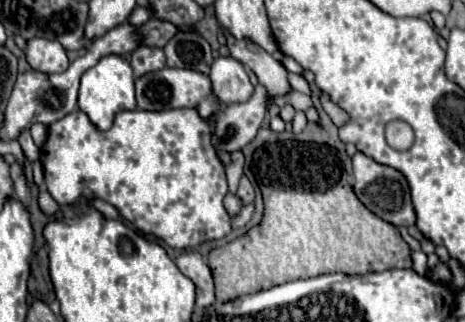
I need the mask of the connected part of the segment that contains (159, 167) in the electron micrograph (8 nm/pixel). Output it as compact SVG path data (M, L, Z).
M135 109L135 111L123 111L123 113L117 113L115 119L113 119L113 125L111 129L107 131L97 131L91 121L87 121L87 115L85 113L69 113L67 117L55 121L53 125L49 125L49 135L47 135L47 141L45 145L41 147L41 163L43 163L43 171L45 171L45 183L47 183L47 189L51 193L51 197L59 203L59 205L73 205L79 197L81 197L81 187L87 185L99 199L105 199L107 203L115 205L121 215L131 221L139 231L143 231L145 235L153 235L161 241L165 241L167 245L175 247L175 249L191 249L191 247L197 247L201 245L203 241L211 241L211 239L221 239L225 237L227 233L231 233L231 219L223 207L223 197L227 195L227 179L225 179L225 169L223 169L223 163L219 161L217 153L211 149L211 129L215 125L215 117L211 119L211 123L203 121L195 109L167 109L167 113L147 113L147 111L141 111L141 109Z

